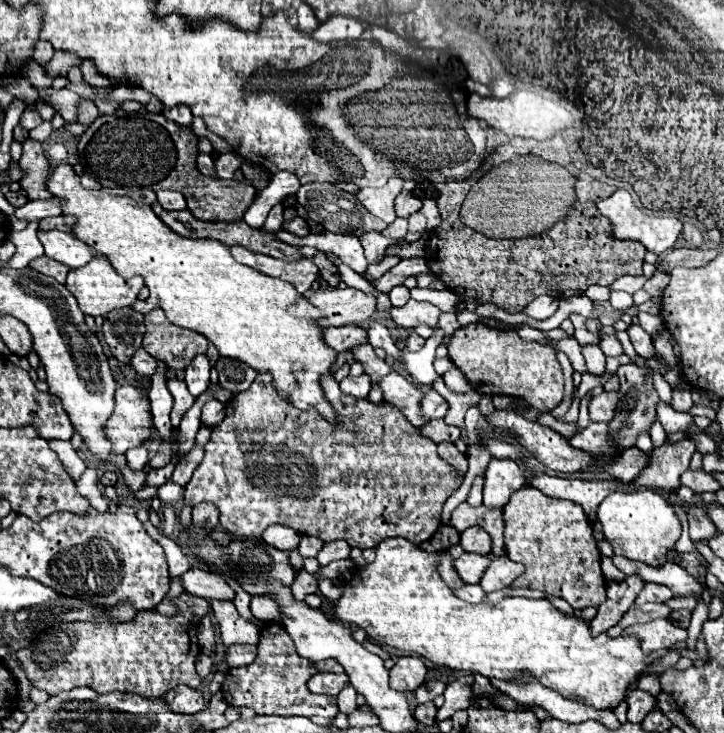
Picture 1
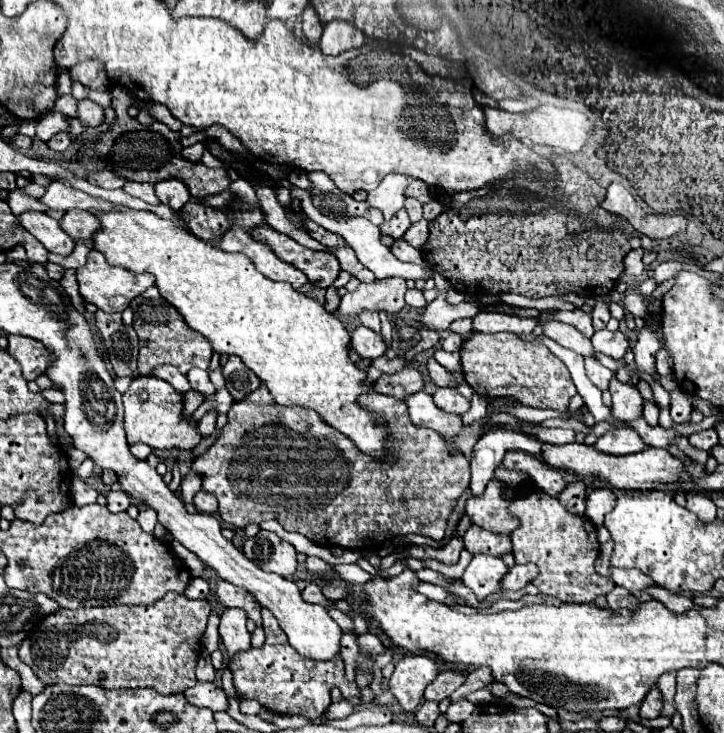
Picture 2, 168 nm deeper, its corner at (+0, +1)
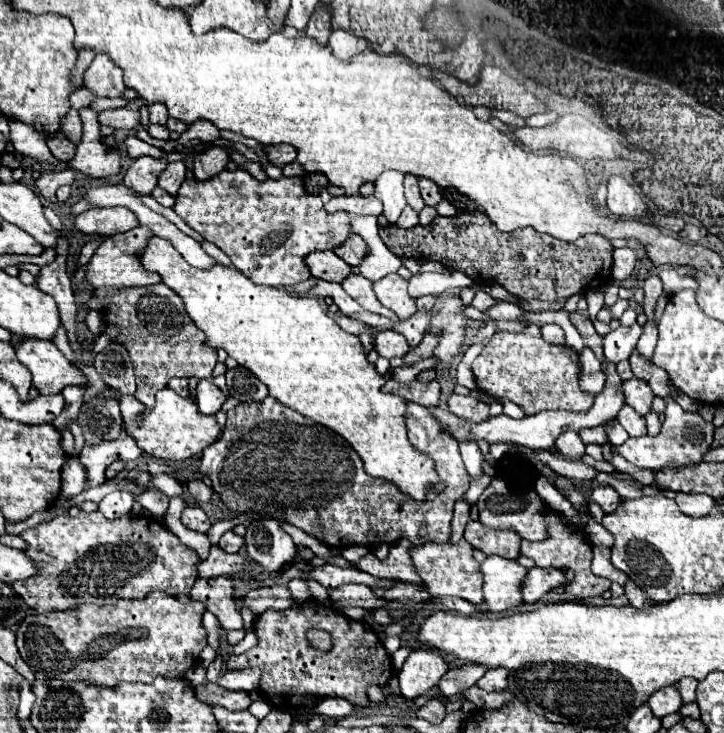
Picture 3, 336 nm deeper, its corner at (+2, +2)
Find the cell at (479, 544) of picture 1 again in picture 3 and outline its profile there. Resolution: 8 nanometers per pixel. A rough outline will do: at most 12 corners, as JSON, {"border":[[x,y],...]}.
{"border":[[468,521],[464,539],[486,555],[520,557],[522,537]]}

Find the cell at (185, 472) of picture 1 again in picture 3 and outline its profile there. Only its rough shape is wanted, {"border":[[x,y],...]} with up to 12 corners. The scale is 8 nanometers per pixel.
{"border":[[202,379],[196,389],[200,413],[214,415],[226,395]]}

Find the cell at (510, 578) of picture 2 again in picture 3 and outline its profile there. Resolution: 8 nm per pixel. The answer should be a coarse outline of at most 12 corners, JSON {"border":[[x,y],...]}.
{"border":[[534,567],[524,579],[524,601],[538,603],[566,585],[562,569]]}

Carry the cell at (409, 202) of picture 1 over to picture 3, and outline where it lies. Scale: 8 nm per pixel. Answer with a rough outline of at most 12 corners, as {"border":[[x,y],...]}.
{"border":[[420,179],[426,205],[442,201],[440,187],[430,179]]}

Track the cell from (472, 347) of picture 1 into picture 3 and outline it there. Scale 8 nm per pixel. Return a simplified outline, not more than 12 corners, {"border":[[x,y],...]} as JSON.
{"border":[[540,327],[500,331],[476,357],[480,391],[526,415],[586,413],[578,353]]}

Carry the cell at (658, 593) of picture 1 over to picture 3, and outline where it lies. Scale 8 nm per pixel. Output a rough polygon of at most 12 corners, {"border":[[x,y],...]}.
{"border":[[592,545],[592,573],[624,585],[628,577],[610,563],[608,547]]}

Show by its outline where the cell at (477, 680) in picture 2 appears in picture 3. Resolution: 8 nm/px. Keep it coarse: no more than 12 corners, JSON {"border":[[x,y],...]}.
{"border":[[490,669],[476,685],[484,691],[506,691],[508,671]]}

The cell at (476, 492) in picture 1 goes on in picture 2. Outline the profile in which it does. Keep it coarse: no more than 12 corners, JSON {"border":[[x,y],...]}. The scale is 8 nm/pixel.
{"border":[[488,432],[472,450],[472,494],[482,494],[508,448],[538,454],[522,432]]}

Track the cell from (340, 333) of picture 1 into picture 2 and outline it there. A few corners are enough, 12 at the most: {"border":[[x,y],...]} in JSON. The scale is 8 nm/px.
{"border":[[366,326],[350,330],[350,350],[380,358],[386,344]]}

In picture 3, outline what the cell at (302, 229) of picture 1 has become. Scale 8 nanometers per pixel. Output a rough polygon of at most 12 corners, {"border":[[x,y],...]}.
{"border":[[354,235],[334,253],[358,267],[368,255],[368,245]]}

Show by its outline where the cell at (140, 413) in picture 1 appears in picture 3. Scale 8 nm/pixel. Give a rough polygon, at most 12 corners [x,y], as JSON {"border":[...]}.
{"border":[[172,389],[138,419],[120,399],[124,429],[156,459],[180,461],[220,439],[214,415]]}

